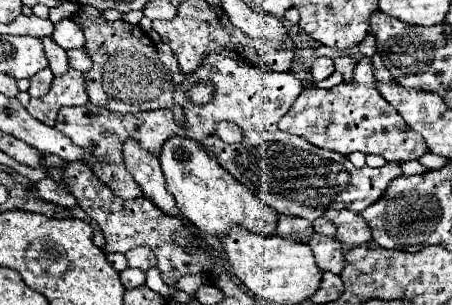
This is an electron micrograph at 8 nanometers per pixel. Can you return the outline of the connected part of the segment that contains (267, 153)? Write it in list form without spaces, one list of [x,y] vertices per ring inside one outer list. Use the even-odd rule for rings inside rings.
[[[208,54],[202,58],[200,66],[176,86],[174,100],[184,110],[186,124],[190,124],[190,132],[186,132],[190,134],[188,138],[202,144],[206,152],[212,152],[226,172],[278,214],[316,220],[326,212],[326,208],[362,212],[384,194],[390,180],[402,174],[400,164],[390,162],[382,168],[354,168],[346,156],[314,148],[310,142],[278,130],[278,118],[290,110],[300,92],[302,84],[290,72],[268,74],[224,54]],[[198,80],[214,80],[218,90],[214,100],[206,106],[194,106],[186,100],[186,90],[190,90]],[[220,120],[242,122],[244,142],[222,142],[214,132]]]

